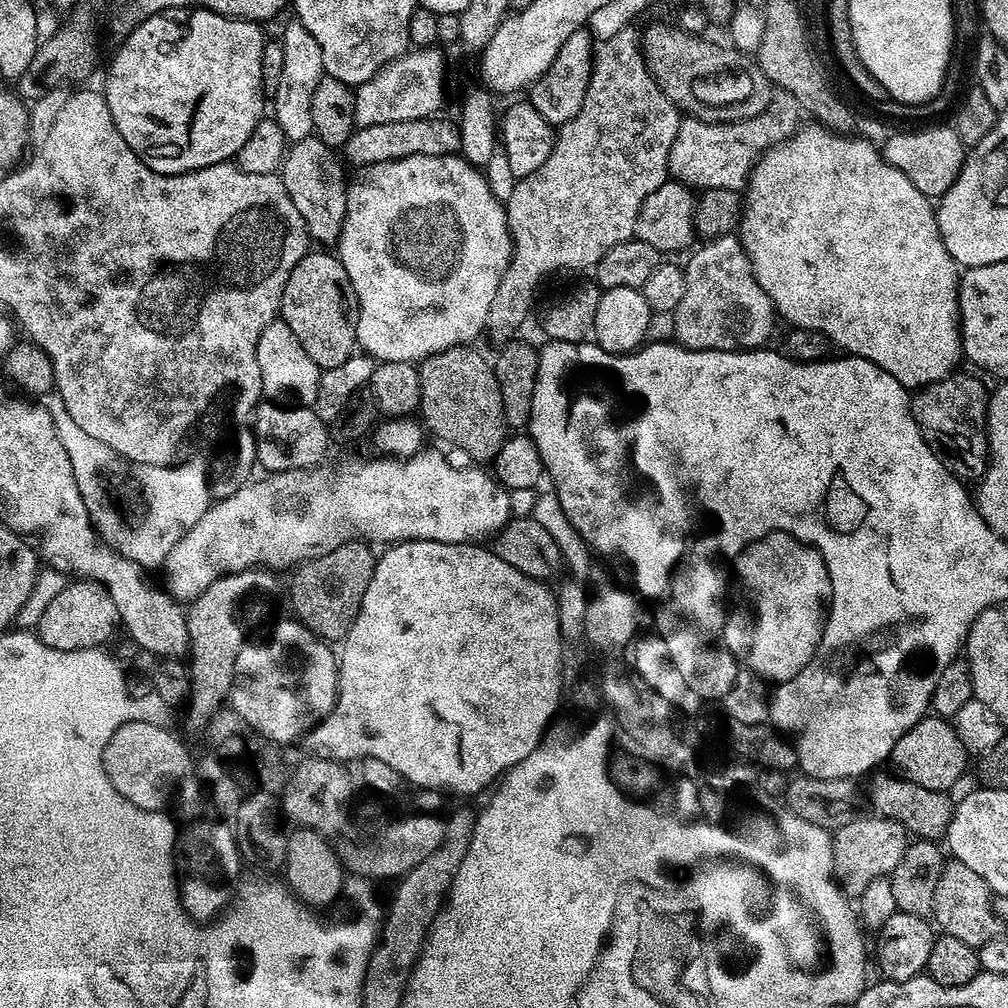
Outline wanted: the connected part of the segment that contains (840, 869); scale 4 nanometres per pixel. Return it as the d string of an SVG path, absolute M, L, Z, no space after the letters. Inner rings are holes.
M864 814L860 819L835 829L832 837L834 874L845 896L859 898L870 882L891 877L894 866L902 862L902 854L906 854L909 843L910 833L889 816Z

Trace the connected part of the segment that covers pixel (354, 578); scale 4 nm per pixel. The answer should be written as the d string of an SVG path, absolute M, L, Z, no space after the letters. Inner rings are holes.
M347 540L342 546L326 554L304 561L291 573L295 619L321 640L343 641L350 626L354 626L354 618L358 618L358 610L362 606L362 597L366 595L366 586L370 586L370 578L374 578L374 566L378 556L371 550L373 551L367 543Z

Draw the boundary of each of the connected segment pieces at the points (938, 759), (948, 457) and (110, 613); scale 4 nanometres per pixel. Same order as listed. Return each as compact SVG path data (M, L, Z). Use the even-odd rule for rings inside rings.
M929 714L924 719L912 727L906 734L902 734L902 738L898 738L898 742L894 742L894 750L890 757L890 764L893 764L895 771L903 776L905 780L914 782L918 786L922 786L926 790L938 790L939 792L948 792L959 782L964 776L964 771L969 771L970 754L962 746L962 742L955 727L945 717Z
M953 374L944 380L919 389L911 397L912 412L924 441L932 447L934 454L948 466L948 471L960 477L961 481L979 481L988 469L988 398L989 389L984 389L981 377Z
M76 578L65 583L62 594L50 601L34 631L46 646L54 646L54 650L86 650L107 645L107 640L120 627L118 606L114 606L114 598L110 598L108 591L98 582Z

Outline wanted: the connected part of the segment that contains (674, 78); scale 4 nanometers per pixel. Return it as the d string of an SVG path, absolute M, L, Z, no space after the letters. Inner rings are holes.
M675 23L672 24L652 24L648 29L643 29L642 47L650 74L675 108L689 117L704 120L707 124L729 124L754 118L762 114L766 106L770 106L774 87L749 53L740 52L727 43L715 44L712 40L703 40L703 35L685 32Z

